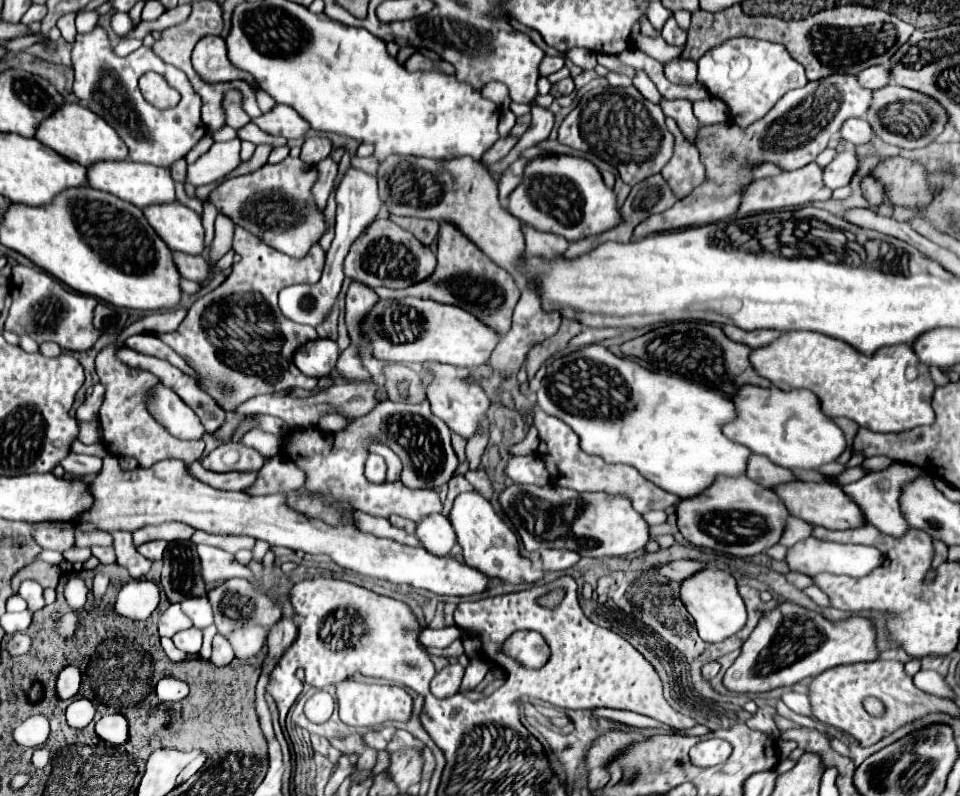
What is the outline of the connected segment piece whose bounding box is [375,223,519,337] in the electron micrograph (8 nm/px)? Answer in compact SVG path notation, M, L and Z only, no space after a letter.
M441 223L437 269L429 279L425 279L423 283L417 283L409 289L403 289L403 291L379 287L379 289L375 289L375 293L381 299L411 295L411 297L419 297L419 299L433 299L437 303L457 305L457 307L473 313L477 319L481 319L481 323L491 325L491 329L495 333L501 333L501 337L509 331L511 315L519 301L519 289L515 285L515 279L509 277L509 273L505 273L505 269L501 269L499 265L493 265L493 261L489 261L489 257L485 257L461 231L457 231L449 223Z

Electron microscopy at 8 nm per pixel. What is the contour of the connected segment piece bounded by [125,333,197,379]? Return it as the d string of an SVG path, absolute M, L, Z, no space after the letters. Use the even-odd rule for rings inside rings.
M151 333L133 335L133 337L129 337L125 343L127 343L131 349L135 349L135 351L139 351L139 353L143 353L143 355L151 355L151 357L157 357L157 359L165 359L165 361L169 361L171 365L179 367L183 373L187 373L187 375L191 375L191 377L197 379L197 373L195 373L189 365L185 365L185 361L183 361L171 347L167 347L163 341L159 341L155 335L151 335Z

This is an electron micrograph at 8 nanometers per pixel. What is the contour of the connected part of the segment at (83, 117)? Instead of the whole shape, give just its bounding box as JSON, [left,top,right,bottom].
[35,103,127,167]

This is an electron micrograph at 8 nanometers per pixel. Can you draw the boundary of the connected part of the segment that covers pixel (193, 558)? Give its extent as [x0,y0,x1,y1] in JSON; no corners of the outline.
[161,541,205,603]

